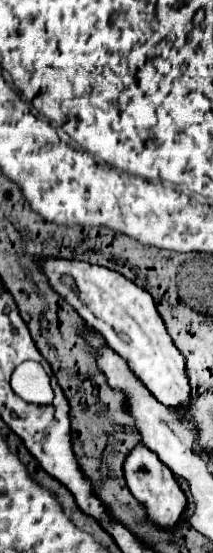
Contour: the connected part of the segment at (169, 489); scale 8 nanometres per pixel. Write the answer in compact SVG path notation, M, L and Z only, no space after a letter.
M138 445L130 451L130 455L126 457L124 463L124 477L128 483L128 489L132 491L132 495L146 507L148 517L164 529L172 529L174 525L178 525L178 521L182 519L182 513L186 509L186 497L176 481L176 477L172 475L172 471L160 463L158 455L154 455L148 447Z

